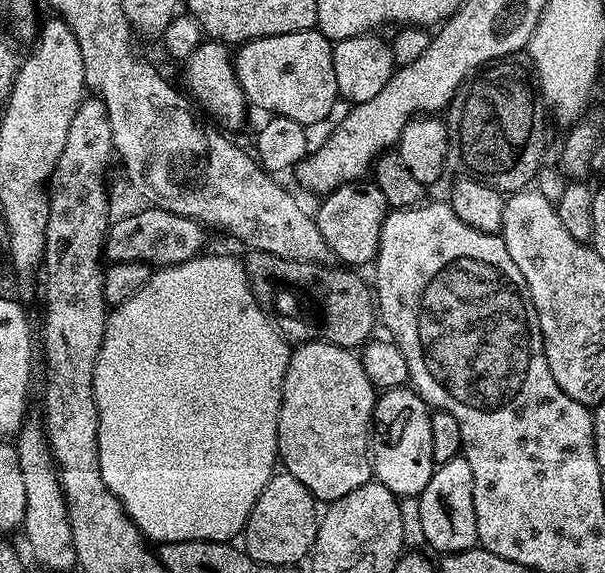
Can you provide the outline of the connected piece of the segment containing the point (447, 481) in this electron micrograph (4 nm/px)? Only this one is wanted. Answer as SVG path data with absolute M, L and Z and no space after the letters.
M461 455L436 466L434 475L418 496L419 531L438 554L469 550L478 542L476 509L473 507L473 471Z

